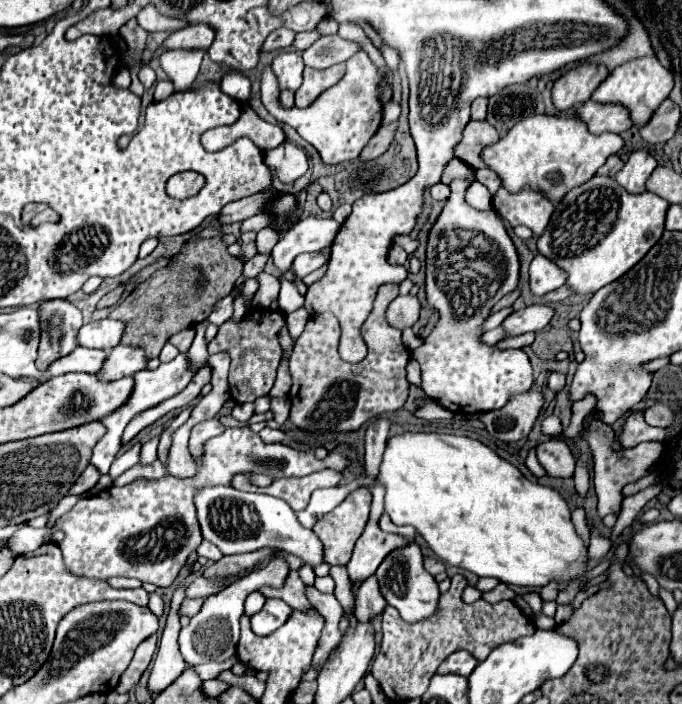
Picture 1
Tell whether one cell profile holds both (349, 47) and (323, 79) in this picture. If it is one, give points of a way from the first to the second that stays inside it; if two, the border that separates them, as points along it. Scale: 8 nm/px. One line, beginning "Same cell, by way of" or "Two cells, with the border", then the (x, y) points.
Two cells, with the border (305, 67), (323, 70), (331, 68), (336, 64), (346, 63)

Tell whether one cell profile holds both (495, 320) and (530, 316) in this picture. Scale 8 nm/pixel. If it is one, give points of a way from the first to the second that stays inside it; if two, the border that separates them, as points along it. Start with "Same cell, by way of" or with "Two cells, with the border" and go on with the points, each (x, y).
Two cells, with the border (501, 327), (502, 322), (508, 316), (510, 316), (510, 314), (512, 314), (513, 311)

